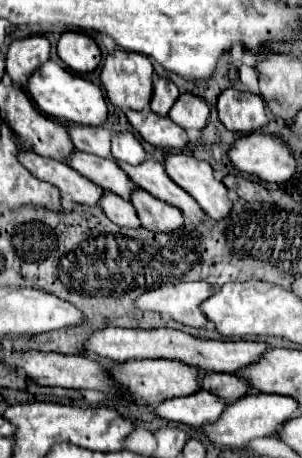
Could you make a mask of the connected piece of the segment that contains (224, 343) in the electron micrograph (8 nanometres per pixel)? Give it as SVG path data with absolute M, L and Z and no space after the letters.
M107 326L87 338L83 344L85 352L95 354L97 358L111 360L111 362L127 362L127 360L141 360L141 358L171 358L179 360L187 366L205 370L205 372L235 372L237 368L243 368L247 364L257 362L263 352L269 350L267 344L261 342L247 342L247 340L201 340L193 338L181 330L173 328L113 328Z

